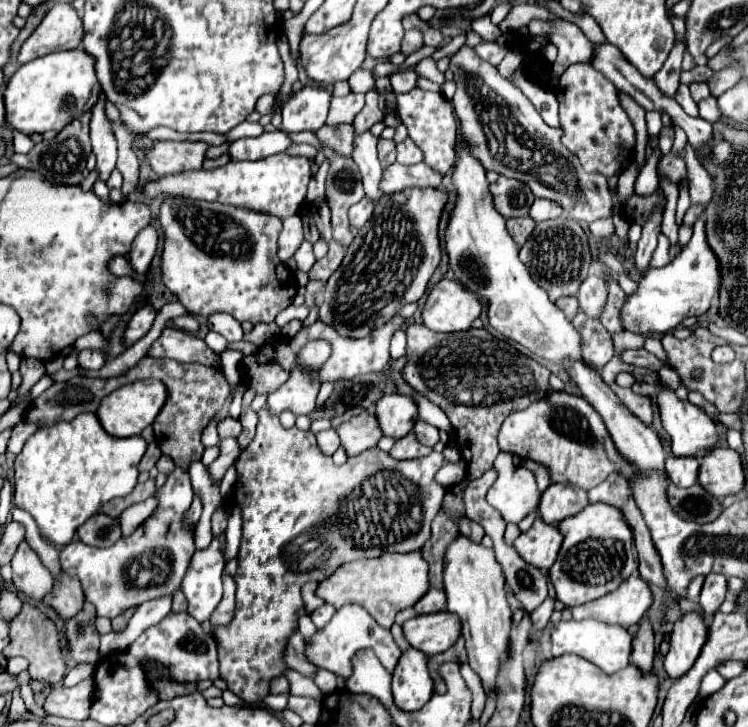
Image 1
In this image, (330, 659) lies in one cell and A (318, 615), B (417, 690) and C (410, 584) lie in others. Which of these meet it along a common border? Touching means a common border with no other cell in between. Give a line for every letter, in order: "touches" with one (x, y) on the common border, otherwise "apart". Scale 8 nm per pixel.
A: touches (328, 620)
B: touches (397, 662)
C: touches (367, 612)

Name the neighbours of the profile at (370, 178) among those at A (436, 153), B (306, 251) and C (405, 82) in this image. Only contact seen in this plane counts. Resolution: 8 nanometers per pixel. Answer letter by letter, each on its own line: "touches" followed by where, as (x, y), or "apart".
A: apart
B: apart
C: apart

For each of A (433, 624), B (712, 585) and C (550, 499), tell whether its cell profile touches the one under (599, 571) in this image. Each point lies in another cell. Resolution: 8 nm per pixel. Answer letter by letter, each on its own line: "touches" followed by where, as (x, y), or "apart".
A: apart
B: apart
C: touches (573, 515)

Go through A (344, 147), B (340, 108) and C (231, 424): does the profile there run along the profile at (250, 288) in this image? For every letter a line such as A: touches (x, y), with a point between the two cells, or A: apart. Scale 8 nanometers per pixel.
A: apart
B: apart
C: apart

